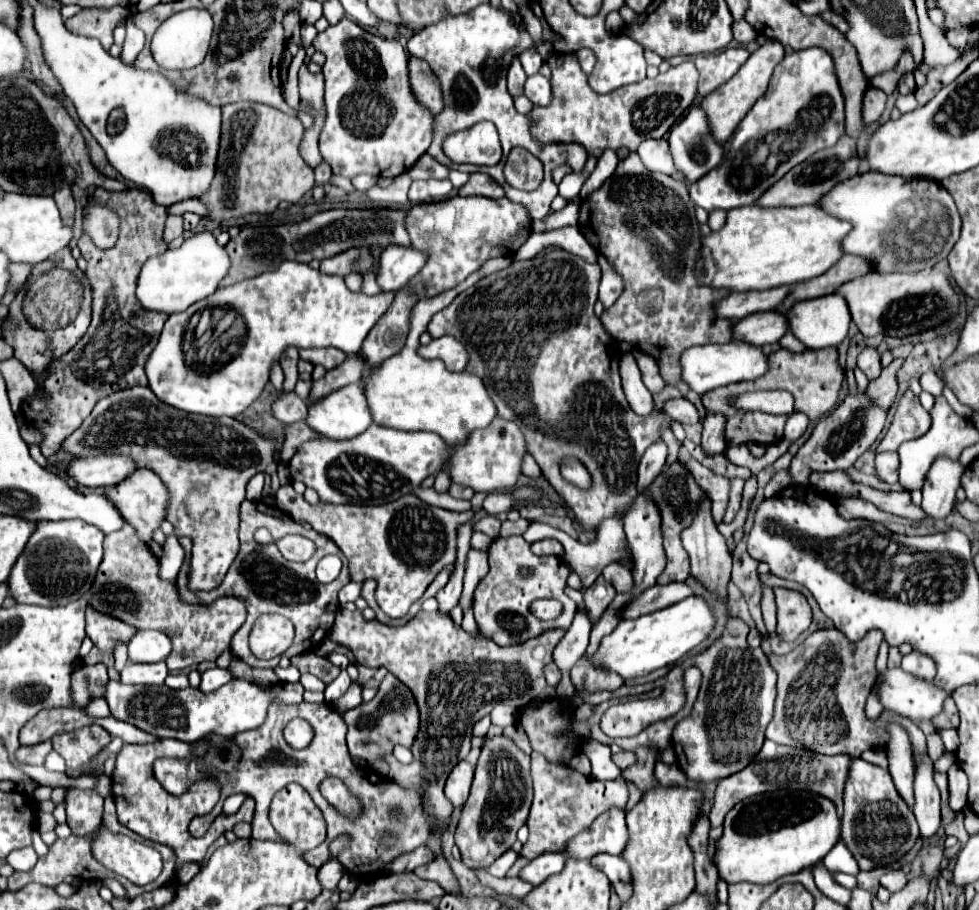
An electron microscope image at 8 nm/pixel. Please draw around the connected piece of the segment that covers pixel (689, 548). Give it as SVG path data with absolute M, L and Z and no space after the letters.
M703 493L699 505L697 505L697 515L693 523L681 531L681 541L685 551L691 557L691 577L701 583L707 591L717 593L721 601L727 599L727 583L731 577L731 553L727 549L725 537L717 531L717 525L711 517L711 499L707 493Z

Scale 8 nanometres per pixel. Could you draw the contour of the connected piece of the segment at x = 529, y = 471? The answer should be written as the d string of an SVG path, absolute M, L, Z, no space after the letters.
M525 453L525 455L523 455L523 465L521 465L521 471L523 471L527 477L531 477L531 479L537 479L537 477L541 475L539 465L535 463L535 459L533 459L529 453Z

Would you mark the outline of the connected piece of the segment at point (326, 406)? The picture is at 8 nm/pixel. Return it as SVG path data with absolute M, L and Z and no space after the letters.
M361 383L347 385L343 389L337 389L333 393L329 393L327 397L323 397L323 399L319 399L315 403L309 403L305 423L313 431L317 431L319 435L329 437L329 439L351 439L351 437L357 437L359 433L363 433L373 423L371 417L369 417L369 407L367 407L365 395L363 395L363 385Z

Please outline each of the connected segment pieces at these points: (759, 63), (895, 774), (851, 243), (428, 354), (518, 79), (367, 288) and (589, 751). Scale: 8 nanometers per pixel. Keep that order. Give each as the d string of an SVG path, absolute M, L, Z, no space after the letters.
M767 39L765 45L757 47L749 59L741 65L741 69L727 81L723 83L721 87L717 87L713 93L709 93L707 97L701 99L701 107L705 109L707 117L709 117L709 123L711 123L711 131L713 131L713 137L719 141L719 143L725 143L731 133L735 131L735 127L739 125L739 121L745 117L747 109L753 107L753 103L765 95L765 89L769 85L769 79L771 79L771 73L775 69L775 65L783 59L785 55L785 47L773 39Z
M889 725L891 741L887 745L887 757L889 757L889 773L893 777L893 783L899 791L899 795L905 799L909 807L913 807L913 757L911 757L911 745L907 733L899 725Z
M869 171L837 183L829 193L821 197L817 205L819 209L825 209L827 215L851 223L853 229L843 237L841 251L871 261L871 267L879 273L917 273L929 269L947 259L949 251L959 239L961 217L955 201L945 189L941 189L937 181L931 179L901 179Z
M449 335L433 339L429 345L419 345L417 353L423 359L441 359L445 367L453 373L463 371L467 365L465 347L455 337L449 337Z
M515 57L513 63L511 63L511 67L509 67L509 73L507 73L507 87L509 87L509 93L511 93L513 97L517 97L517 95L523 93L525 77L527 77L527 75L525 75L521 63L519 63L519 57Z
M373 270L363 276L361 292L366 295L376 295L380 292L379 286L377 285L376 279L373 274Z
M585 741L583 745L585 755L591 761L591 777L601 781L617 779L621 775L619 767L611 759L611 749L609 745L603 745L599 741Z

